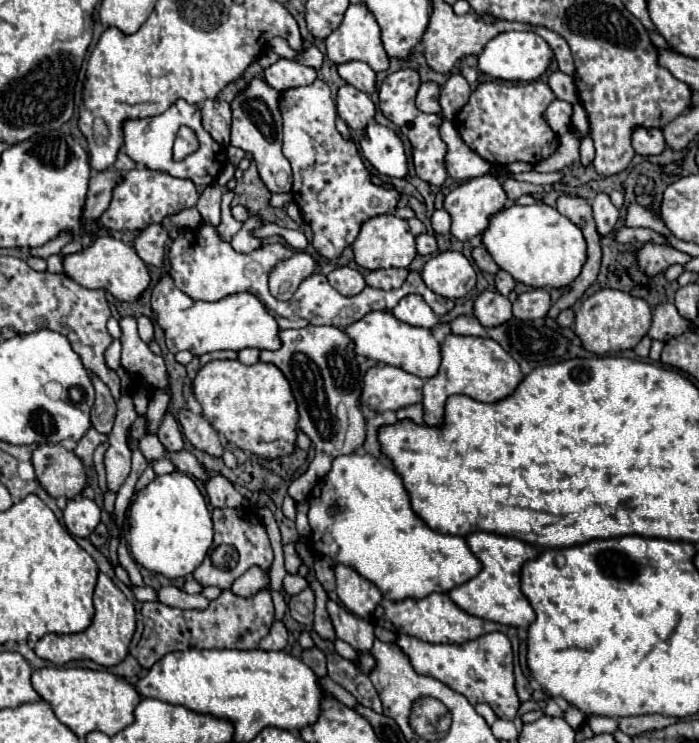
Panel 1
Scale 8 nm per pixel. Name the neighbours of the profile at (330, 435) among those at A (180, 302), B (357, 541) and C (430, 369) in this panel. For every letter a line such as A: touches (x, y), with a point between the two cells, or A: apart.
A: touches (279, 348)
B: touches (330, 469)
C: touches (352, 341)

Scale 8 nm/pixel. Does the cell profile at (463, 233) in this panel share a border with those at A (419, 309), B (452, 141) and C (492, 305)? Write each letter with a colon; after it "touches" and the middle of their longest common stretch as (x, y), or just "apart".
A: apart
B: touches (475, 177)
C: apart

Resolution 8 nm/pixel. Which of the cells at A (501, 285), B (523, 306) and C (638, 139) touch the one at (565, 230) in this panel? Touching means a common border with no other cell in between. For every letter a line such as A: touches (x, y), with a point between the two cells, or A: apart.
A: touches (509, 273)
B: touches (539, 288)
C: apart

